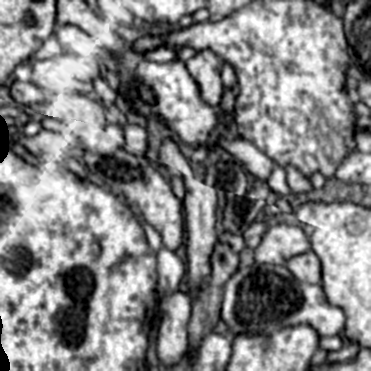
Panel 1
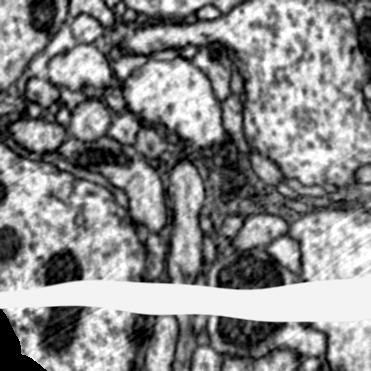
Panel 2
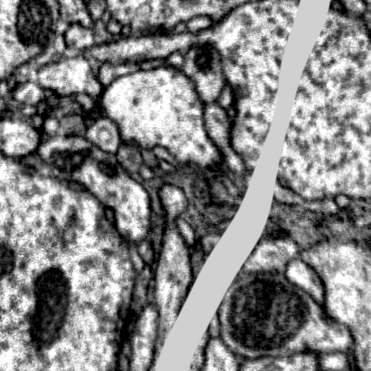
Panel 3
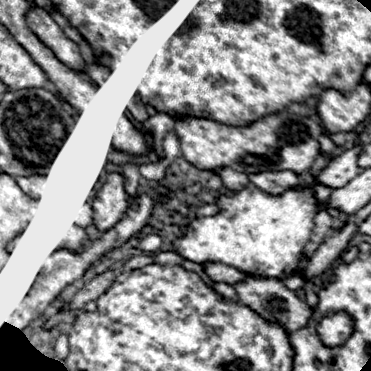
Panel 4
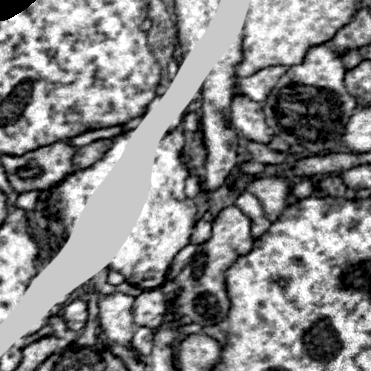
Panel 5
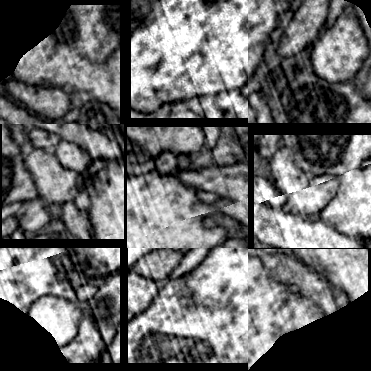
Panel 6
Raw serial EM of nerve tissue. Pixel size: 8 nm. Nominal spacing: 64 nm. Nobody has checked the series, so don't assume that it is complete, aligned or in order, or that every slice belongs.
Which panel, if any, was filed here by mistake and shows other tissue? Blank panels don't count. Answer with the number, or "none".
none

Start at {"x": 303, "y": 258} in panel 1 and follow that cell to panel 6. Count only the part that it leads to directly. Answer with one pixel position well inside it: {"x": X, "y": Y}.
{"x": 309, "y": 198}

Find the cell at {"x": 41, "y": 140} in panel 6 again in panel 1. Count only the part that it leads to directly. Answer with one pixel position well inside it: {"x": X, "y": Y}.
{"x": 26, "y": 93}

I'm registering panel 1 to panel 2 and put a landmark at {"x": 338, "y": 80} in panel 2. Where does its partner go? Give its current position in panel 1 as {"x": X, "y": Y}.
{"x": 331, "y": 80}

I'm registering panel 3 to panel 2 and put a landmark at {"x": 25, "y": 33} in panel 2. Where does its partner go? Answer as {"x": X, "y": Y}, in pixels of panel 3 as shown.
{"x": 17, "y": 37}

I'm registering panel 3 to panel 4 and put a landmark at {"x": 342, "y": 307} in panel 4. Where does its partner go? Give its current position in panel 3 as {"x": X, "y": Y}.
{"x": 166, "y": 4}

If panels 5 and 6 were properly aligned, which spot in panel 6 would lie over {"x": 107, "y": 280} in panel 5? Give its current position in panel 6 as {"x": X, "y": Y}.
{"x": 76, "y": 212}

